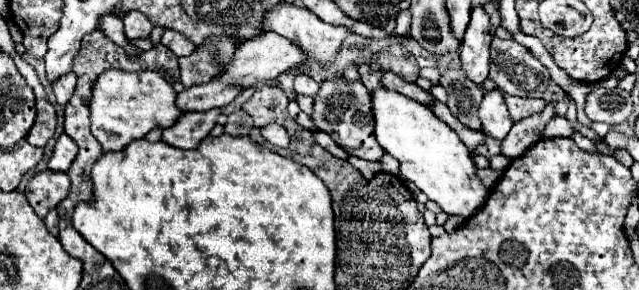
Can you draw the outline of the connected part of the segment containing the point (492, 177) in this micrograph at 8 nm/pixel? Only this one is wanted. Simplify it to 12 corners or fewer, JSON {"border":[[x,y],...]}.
{"border":[[476,170],[476,176],[484,186],[492,186],[502,174],[494,170]]}

